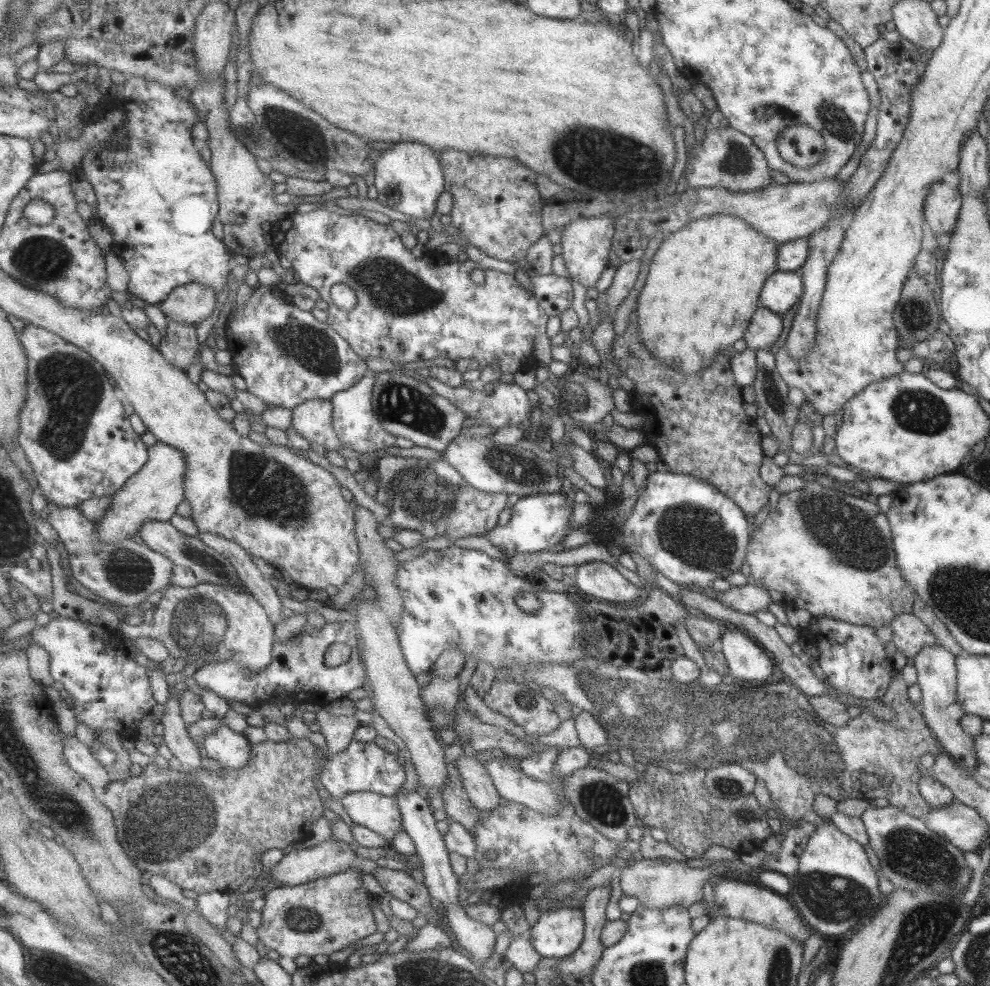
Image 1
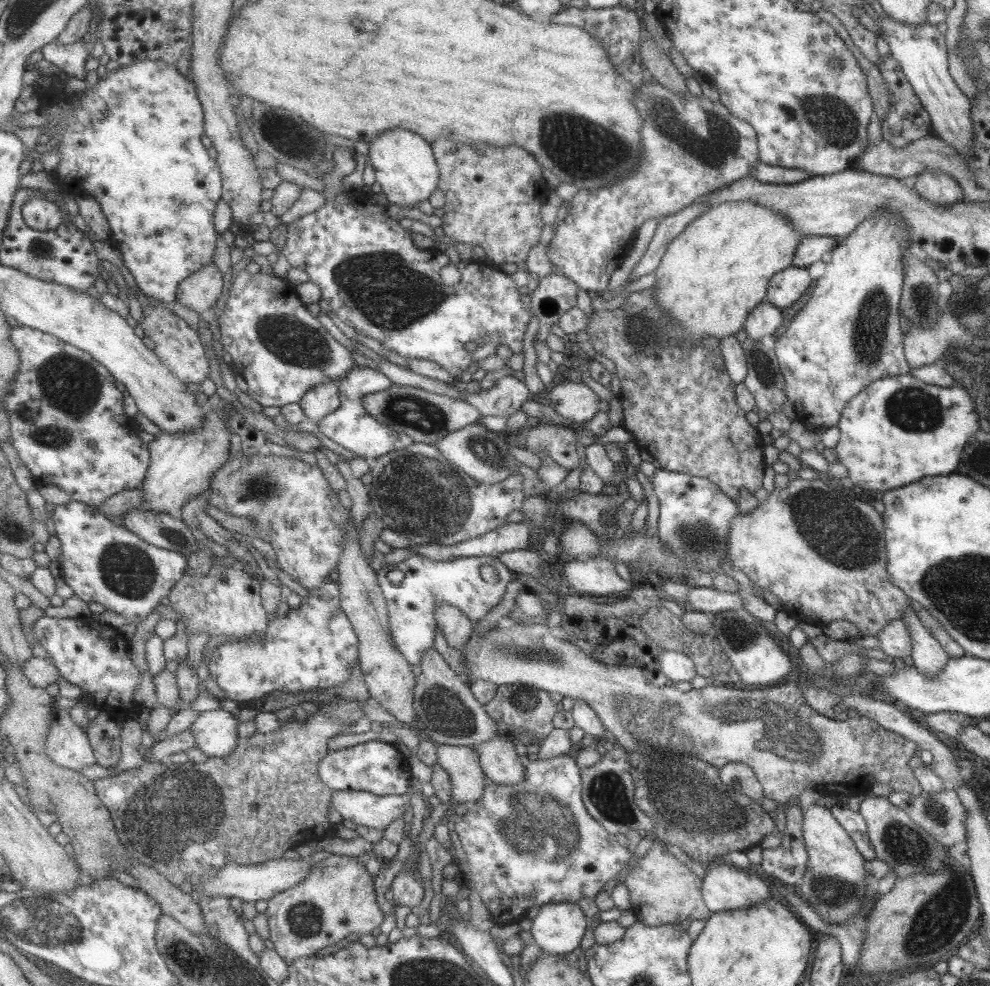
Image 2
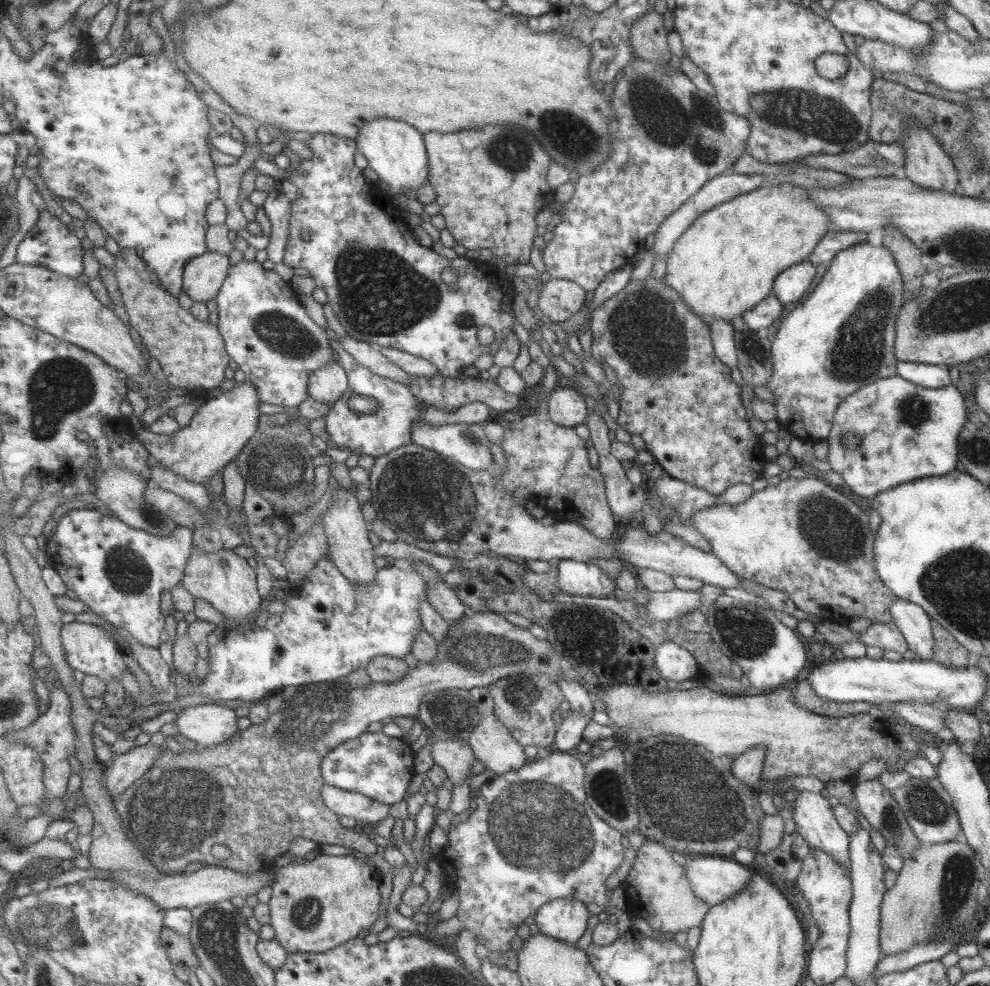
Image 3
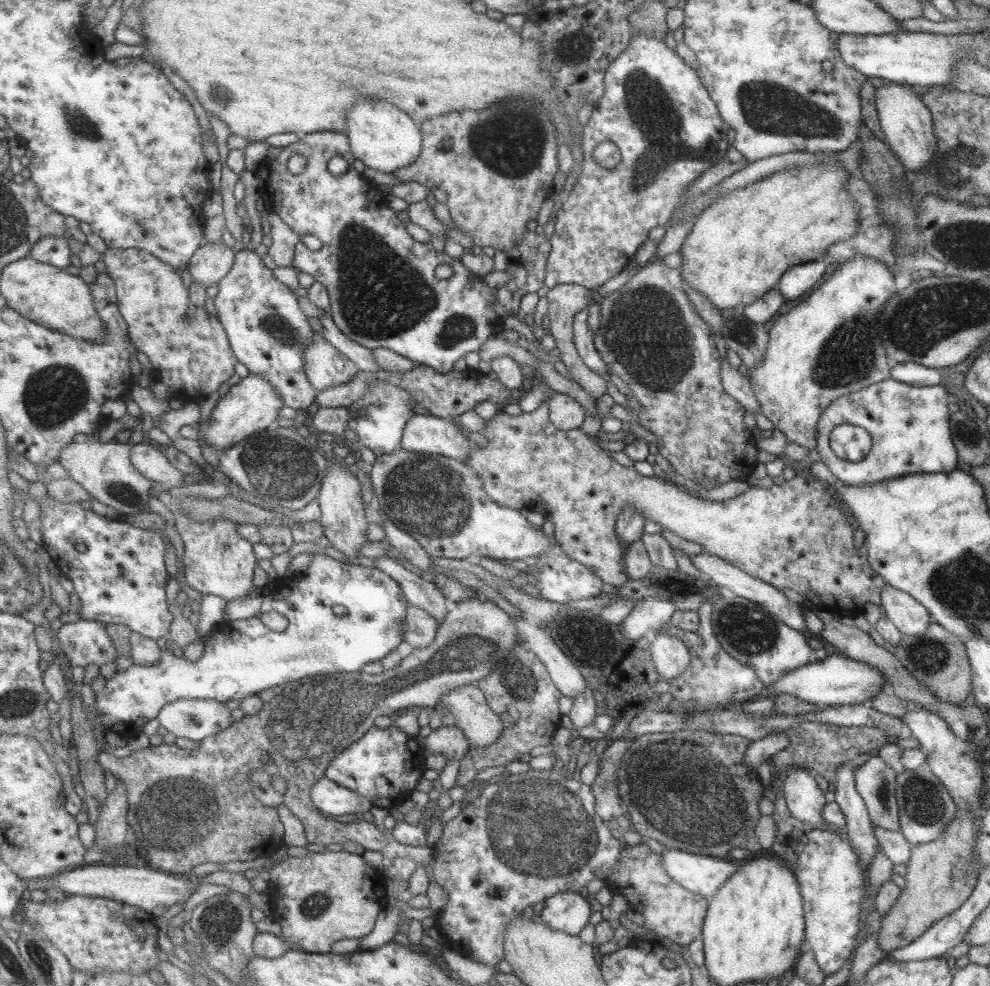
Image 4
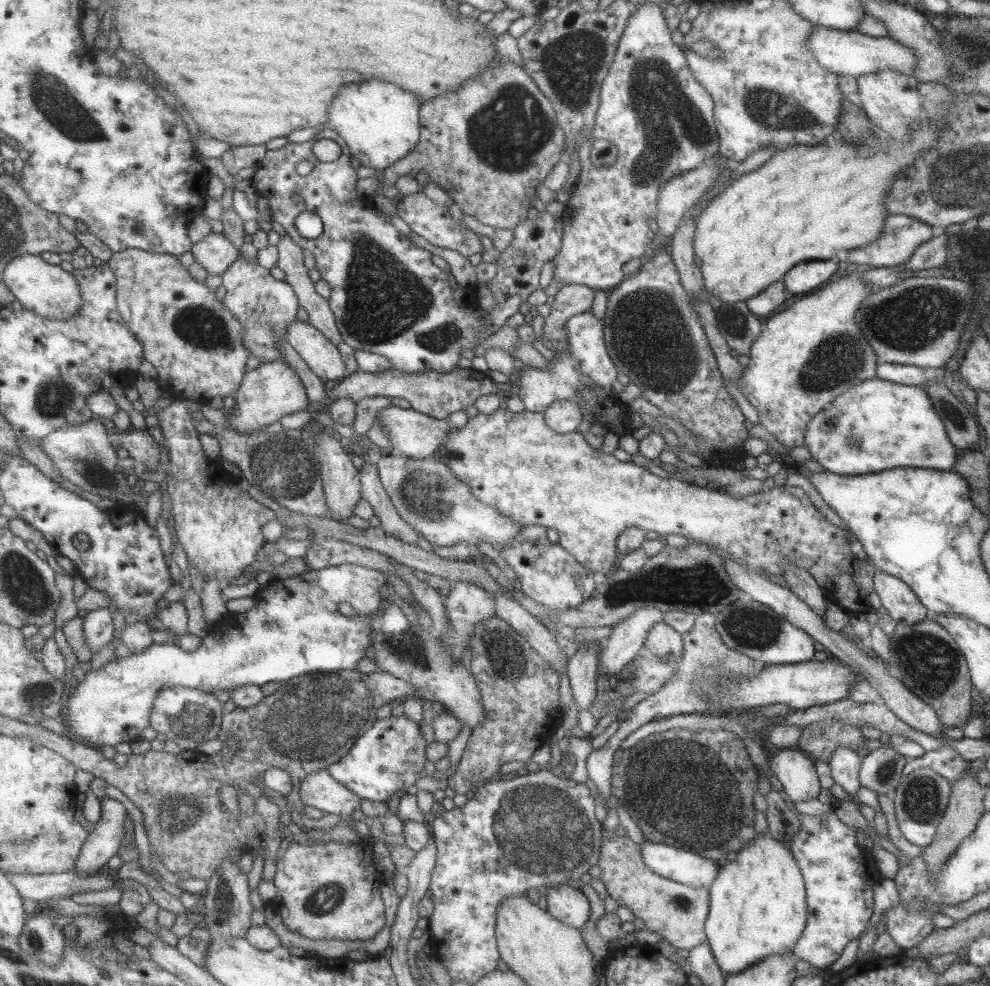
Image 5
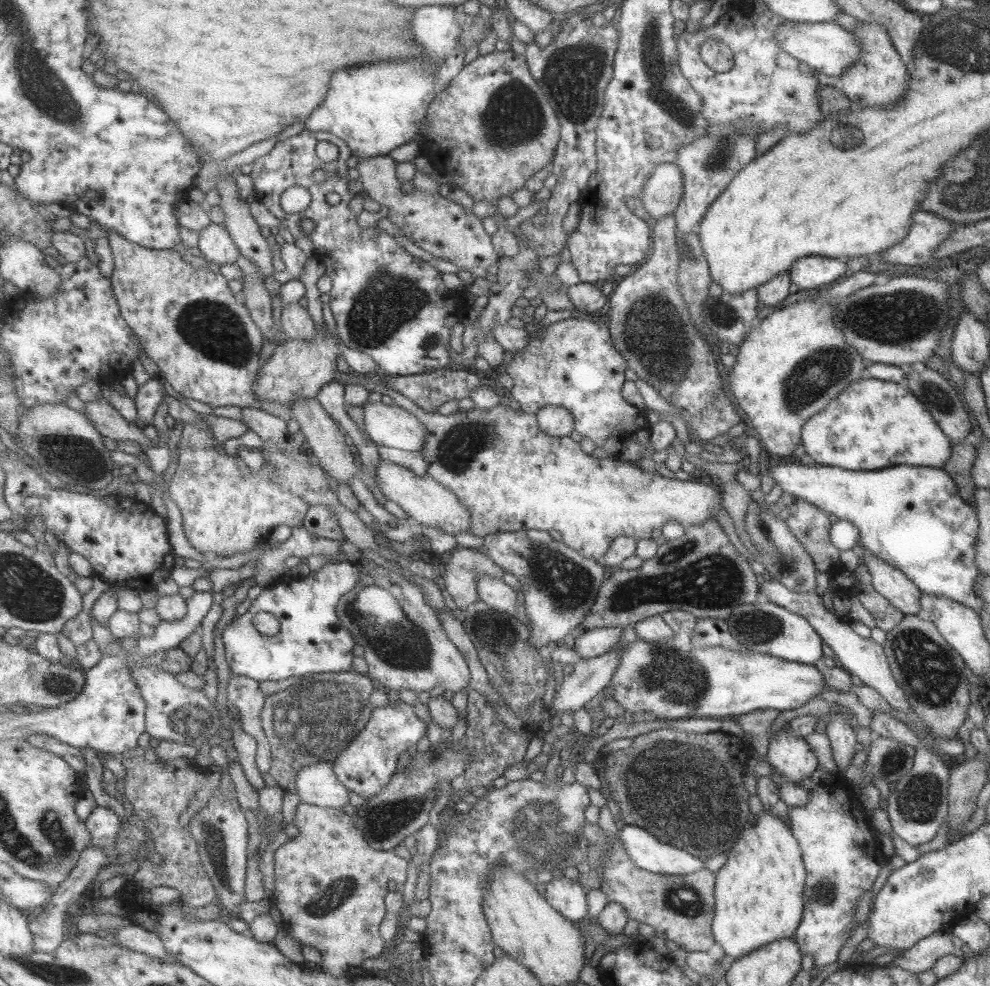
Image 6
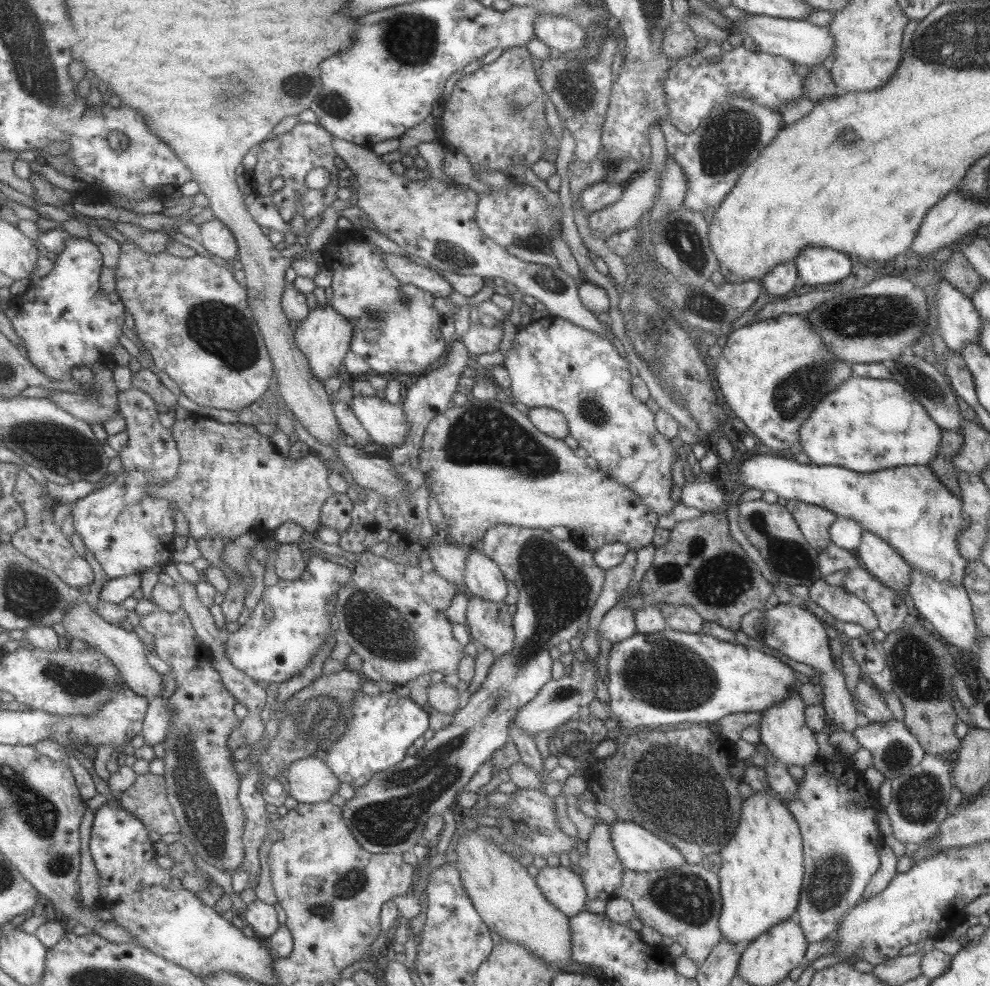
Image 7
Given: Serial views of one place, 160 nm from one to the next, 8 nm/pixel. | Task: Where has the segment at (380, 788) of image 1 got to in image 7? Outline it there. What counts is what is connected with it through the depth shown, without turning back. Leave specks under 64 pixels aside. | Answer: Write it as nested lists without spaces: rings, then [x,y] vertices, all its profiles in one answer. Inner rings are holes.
[[[391,692],[357,694],[352,701],[352,720],[345,732],[318,755],[340,782],[353,789],[363,786],[376,772],[401,762],[405,750],[428,728],[428,714],[408,697]]]

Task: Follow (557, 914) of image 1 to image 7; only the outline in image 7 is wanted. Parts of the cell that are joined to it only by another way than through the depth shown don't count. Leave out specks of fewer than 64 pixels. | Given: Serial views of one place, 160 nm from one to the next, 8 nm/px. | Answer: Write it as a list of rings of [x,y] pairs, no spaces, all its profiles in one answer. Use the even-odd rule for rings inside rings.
[[[546,865],[538,870],[534,882],[543,896],[565,916],[575,916],[584,910],[586,892],[581,877],[571,869]]]

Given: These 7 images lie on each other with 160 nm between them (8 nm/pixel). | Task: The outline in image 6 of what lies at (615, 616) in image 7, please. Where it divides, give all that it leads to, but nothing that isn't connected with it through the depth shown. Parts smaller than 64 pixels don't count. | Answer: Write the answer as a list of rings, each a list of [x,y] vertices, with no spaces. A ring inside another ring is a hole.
[[[619,626],[584,630],[574,638],[573,649],[578,657],[589,660],[615,647],[621,633],[622,627]]]

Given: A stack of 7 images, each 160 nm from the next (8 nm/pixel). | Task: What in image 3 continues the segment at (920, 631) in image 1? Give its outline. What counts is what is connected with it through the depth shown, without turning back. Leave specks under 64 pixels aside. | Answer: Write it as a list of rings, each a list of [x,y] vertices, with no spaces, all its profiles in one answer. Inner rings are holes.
[[[891,620],[885,624],[871,623],[865,633],[856,634],[857,640],[865,646],[877,646],[883,650],[893,650],[897,653],[904,653],[908,649],[906,640]]]

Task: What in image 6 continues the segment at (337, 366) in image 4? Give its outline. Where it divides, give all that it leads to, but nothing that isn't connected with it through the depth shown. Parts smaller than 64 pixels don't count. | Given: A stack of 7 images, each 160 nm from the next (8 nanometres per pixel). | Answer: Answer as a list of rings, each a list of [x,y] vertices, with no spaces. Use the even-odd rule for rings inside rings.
[[[288,304],[281,312],[281,329],[291,340],[314,340],[317,326],[309,314],[309,310],[297,304]]]

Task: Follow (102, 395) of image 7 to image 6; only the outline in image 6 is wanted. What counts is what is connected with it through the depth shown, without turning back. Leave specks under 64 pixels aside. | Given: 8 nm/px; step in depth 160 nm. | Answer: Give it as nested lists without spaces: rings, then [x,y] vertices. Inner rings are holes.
[[[110,392],[105,397],[85,404],[85,414],[92,418],[93,422],[104,436],[110,436],[115,440],[130,440],[139,445],[142,452],[154,450],[157,445],[151,442],[151,438],[143,433],[141,424],[133,424],[127,420],[109,401]]]

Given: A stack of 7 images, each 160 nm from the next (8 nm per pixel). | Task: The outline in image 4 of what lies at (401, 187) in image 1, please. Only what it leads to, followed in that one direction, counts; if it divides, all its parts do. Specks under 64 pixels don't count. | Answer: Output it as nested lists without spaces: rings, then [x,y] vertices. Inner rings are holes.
[[[359,102],[349,110],[347,126],[344,133],[348,135],[349,146],[357,160],[364,166],[385,174],[395,173],[399,168],[409,166],[419,156],[422,136],[419,126],[395,106],[387,102]]]

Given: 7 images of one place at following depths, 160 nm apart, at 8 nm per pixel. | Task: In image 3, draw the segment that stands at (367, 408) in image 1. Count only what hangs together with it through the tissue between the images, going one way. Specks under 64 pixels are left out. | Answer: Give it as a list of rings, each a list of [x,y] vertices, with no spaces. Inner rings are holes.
[[[338,348],[336,356],[338,365],[345,371],[347,388],[335,402],[332,402],[322,416],[324,432],[328,439],[335,446],[344,446],[351,452],[373,458],[383,456],[394,448],[411,443],[411,423],[413,419],[417,418],[418,408],[416,408],[416,401],[410,393],[409,386],[373,374],[372,370],[361,366],[342,348]],[[351,394],[362,394],[374,398],[377,404],[376,411],[373,414],[357,414],[348,406],[348,398]]]

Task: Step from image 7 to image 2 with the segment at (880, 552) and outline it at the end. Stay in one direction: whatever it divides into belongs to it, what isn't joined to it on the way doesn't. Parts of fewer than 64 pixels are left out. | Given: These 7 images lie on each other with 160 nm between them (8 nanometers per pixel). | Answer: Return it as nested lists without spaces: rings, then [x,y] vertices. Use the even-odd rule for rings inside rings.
[[[909,608],[902,614],[911,639],[911,660],[917,673],[934,678],[939,675],[949,656],[945,654],[943,647],[932,637],[932,634],[920,623],[914,610]]]

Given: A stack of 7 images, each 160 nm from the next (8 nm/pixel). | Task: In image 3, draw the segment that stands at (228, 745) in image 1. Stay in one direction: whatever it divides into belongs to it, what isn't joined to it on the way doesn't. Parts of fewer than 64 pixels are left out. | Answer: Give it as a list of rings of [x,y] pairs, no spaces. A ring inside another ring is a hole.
[[[203,704],[183,710],[175,721],[181,734],[202,747],[213,748],[231,740],[239,728],[239,716],[226,705]]]

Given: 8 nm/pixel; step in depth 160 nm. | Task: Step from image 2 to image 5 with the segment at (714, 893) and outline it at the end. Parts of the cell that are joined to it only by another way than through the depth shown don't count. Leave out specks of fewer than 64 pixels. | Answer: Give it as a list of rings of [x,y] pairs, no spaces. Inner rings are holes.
[[[644,841],[640,845],[643,862],[655,874],[691,888],[708,888],[715,880],[720,869],[717,862],[673,846]]]

